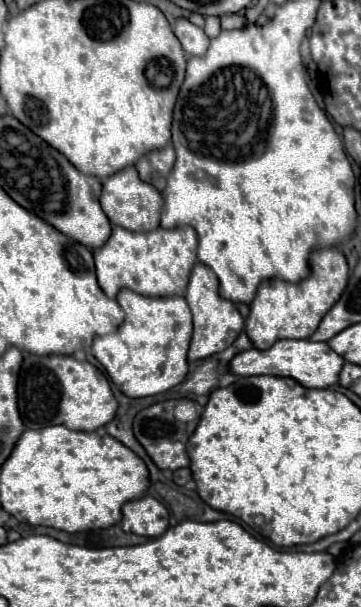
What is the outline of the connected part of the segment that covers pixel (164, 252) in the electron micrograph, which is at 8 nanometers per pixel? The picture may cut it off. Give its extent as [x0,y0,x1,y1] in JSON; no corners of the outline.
[94,226,198,298]

